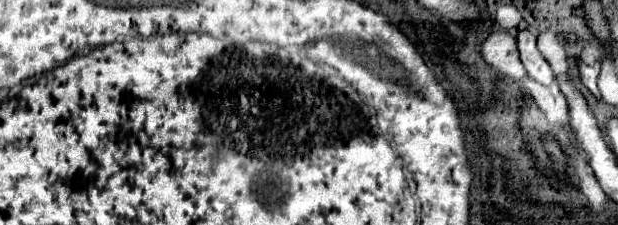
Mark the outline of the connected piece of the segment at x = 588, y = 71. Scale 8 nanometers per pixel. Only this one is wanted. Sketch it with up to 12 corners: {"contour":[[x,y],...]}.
{"contour":[[599,63],[579,65],[581,81],[597,99]]}

